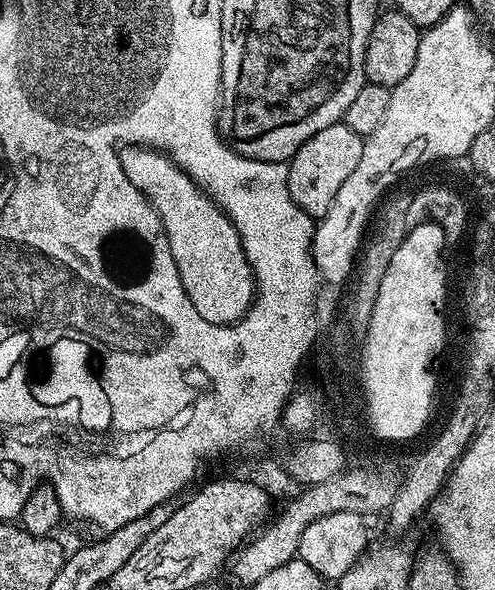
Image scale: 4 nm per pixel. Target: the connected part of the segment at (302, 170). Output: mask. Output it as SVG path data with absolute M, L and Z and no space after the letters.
M344 121L328 125L328 129L320 129L320 133L308 137L308 141L304 141L304 145L300 145L297 153L288 160L288 193L292 193L292 201L296 201L296 205L304 209L304 213L308 213L311 219L317 221L324 218L328 213L328 205L332 205L332 200L340 190L340 185L344 185L347 177L352 177L352 169L356 169L360 153L364 153L363 136L348 129Z

